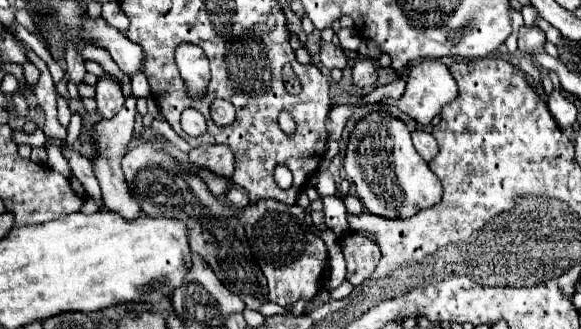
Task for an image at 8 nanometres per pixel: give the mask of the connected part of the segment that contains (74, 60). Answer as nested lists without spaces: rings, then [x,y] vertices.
[[[67,42],[67,48],[65,48],[65,62],[67,62],[67,70],[65,70],[67,80],[75,82],[75,84],[81,84],[81,78],[85,76],[83,56],[77,54],[77,50],[71,42]]]

